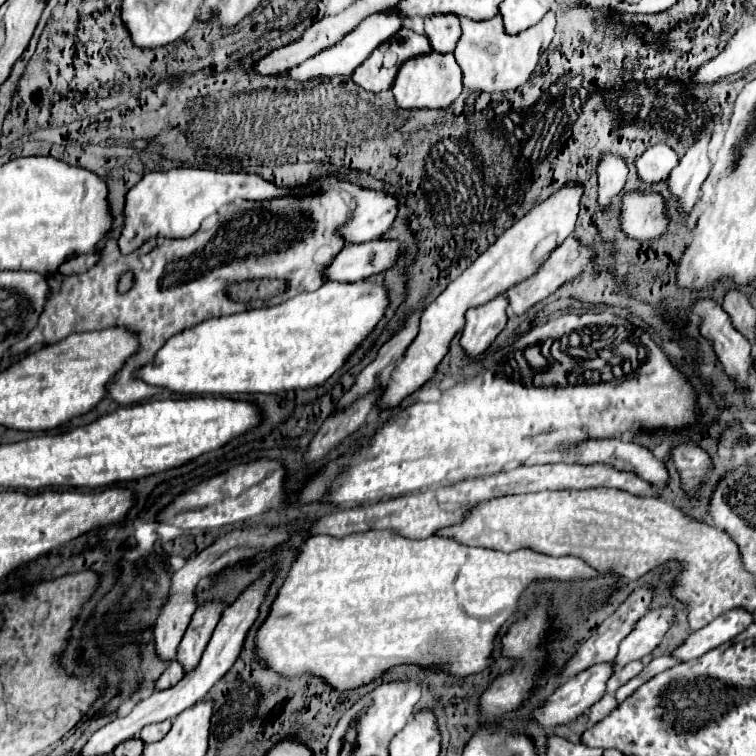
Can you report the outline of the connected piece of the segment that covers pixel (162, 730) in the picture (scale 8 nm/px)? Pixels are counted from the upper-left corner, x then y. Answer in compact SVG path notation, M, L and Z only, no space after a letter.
M168 719L168 721L162 721L162 723L158 723L158 725L148 725L146 729L142 729L142 741L146 741L146 743L154 743L154 741L160 741L168 731L170 731L170 727L172 727L172 721Z

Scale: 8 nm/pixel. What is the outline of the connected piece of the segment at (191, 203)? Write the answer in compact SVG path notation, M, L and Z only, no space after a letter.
M170 169L162 173L148 173L142 177L128 193L124 203L124 227L118 239L120 251L124 255L138 249L148 237L160 235L168 239L184 239L200 229L200 223L216 213L222 205L232 203L234 199L246 201L270 201L276 199L278 193L290 193L288 189L280 189L274 183L264 181L254 173L218 173L204 169Z

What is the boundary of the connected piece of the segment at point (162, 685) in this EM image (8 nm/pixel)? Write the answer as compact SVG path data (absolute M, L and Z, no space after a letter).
M172 661L172 663L168 665L168 669L158 677L156 689L170 689L170 687L174 687L182 677L184 677L182 665L180 665L178 661Z

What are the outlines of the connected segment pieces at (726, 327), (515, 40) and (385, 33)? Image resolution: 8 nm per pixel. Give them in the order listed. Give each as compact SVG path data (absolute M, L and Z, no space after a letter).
M698 299L692 307L696 315L700 315L700 335L712 341L712 347L724 365L724 371L740 385L748 385L748 371L752 367L752 345L738 333L728 313L714 299Z
M550 11L542 21L538 21L538 25L518 35L504 33L500 15L492 17L490 21L470 21L468 17L464 17L460 19L460 23L462 23L462 37L458 41L454 57L464 73L464 85L470 91L502 93L502 91L512 91L530 79L532 71L538 65L540 55L548 49L554 37L556 19L554 11Z
M382 11L382 13L374 13L370 17L366 17L366 21L362 21L362 25L358 25L354 31L350 31L342 41L338 41L338 45L318 53L316 57L304 61L302 65L298 67L292 67L286 71L286 75L290 75L292 79L300 81L300 83L306 83L310 81L312 77L332 77L332 75L352 75L352 71L378 47L382 45L386 39L390 39L400 27L404 25L402 17L394 17L392 13L388 11Z

